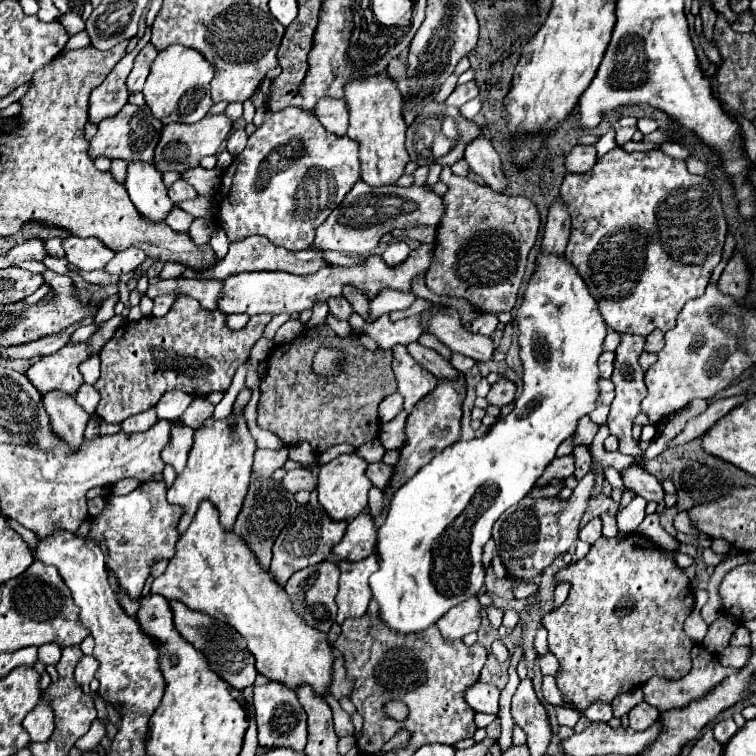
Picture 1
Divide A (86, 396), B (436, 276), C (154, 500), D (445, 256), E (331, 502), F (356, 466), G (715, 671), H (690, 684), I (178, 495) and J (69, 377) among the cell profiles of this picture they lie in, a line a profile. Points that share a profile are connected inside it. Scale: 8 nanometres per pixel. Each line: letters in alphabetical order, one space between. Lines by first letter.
A
B D
C
E F
G H
I
J

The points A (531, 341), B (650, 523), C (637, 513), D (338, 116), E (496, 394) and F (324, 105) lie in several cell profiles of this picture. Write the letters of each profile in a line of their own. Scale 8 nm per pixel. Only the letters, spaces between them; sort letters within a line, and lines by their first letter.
A
B
C
D F
E

